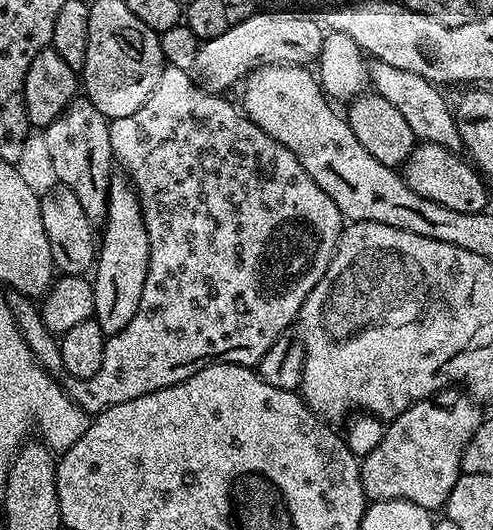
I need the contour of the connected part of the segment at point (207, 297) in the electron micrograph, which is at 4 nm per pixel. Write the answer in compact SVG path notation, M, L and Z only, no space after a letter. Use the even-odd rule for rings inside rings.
M166 66L161 72L159 82L155 82L155 90L151 94L151 98L147 98L147 102L143 102L143 106L139 106L139 110L135 110L135 114L127 114L127 118L119 118L112 121L109 126L109 137L111 138L111 150L113 151L114 161L119 165L120 171L128 176L129 183L137 192L137 197L141 203L141 213L143 214L143 222L147 230L147 242L149 243L149 261L147 262L147 282L143 282L143 298L139 302L139 310L135 310L135 318L131 318L131 322L123 329L119 330L114 336L108 337L105 341L105 349L103 350L103 363L100 364L99 370L95 374L91 374L91 378L86 380L77 380L74 376L66 375L63 380L65 393L76 402L78 406L85 412L96 414L103 408L110 408L119 402L131 402L135 398L143 398L143 394L151 394L155 390L163 390L167 386L175 386L179 382L183 382L187 378L191 378L191 374L199 374L199 370L203 370L212 364L243 364L246 366L260 365L263 354L267 354L267 350L278 340L284 332L290 327L289 324L298 319L301 315L301 307L307 298L307 294L311 294L311 290L315 290L315 286L319 282L319 278L323 278L323 274L327 270L327 266L331 262L331 258L335 254L335 250L339 246L339 238L343 231L343 217L339 206L335 206L335 202L331 202L331 198L327 198L327 194L323 194L323 190L319 190L319 186L315 186L315 182L307 174L307 170L303 170L303 166L299 166L299 158L295 158L295 154L291 154L291 150L287 150L287 146L283 146L279 142L275 142L275 138L271 138L259 126L255 126L255 122L251 122L249 117L236 103L233 104L224 95L216 92L204 92L203 89L194 82L192 75L183 69L177 69Z

